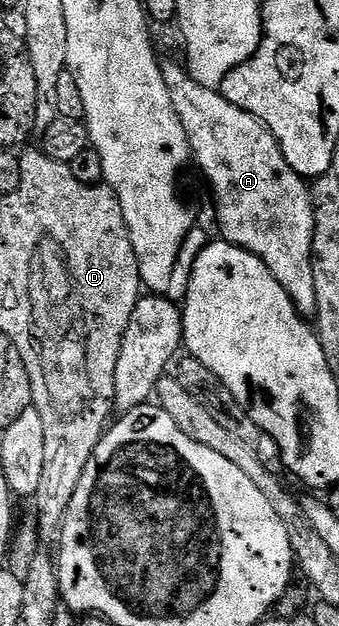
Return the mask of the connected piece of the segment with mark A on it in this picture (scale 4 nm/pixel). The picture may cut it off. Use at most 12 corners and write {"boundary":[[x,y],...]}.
{"boundary":[[162,61],[220,237],[316,315],[313,195],[261,119]]}

